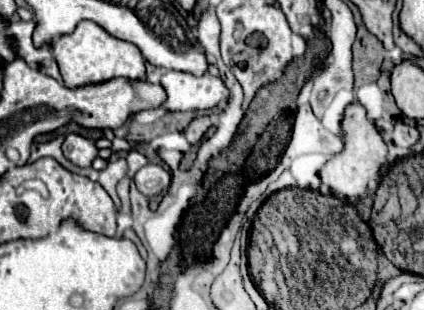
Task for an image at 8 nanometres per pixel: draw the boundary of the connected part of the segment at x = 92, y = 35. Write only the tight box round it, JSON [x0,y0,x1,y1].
[51,20,145,88]

